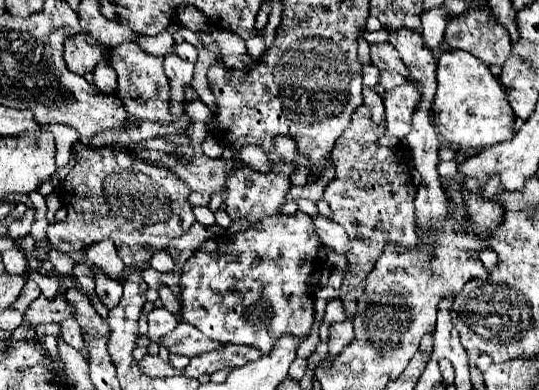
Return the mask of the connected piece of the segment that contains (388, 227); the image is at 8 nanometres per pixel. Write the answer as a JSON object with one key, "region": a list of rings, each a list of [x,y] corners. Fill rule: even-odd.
{"region":[[[371,88],[363,90],[363,104],[353,112],[349,128],[341,134],[331,152],[331,160],[337,166],[337,178],[325,188],[325,200],[331,208],[331,214],[327,218],[345,228],[351,250],[347,254],[349,268],[339,292],[347,318],[343,322],[331,324],[329,328],[329,360],[333,360],[343,350],[343,346],[353,340],[353,328],[349,326],[349,320],[355,314],[355,298],[365,292],[365,278],[375,268],[375,262],[381,256],[383,248],[389,242],[393,242],[399,250],[411,250],[417,246],[413,222],[415,186],[401,152],[401,142],[389,140],[383,134],[383,116],[385,108],[381,96]]]}

